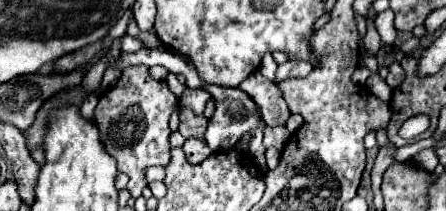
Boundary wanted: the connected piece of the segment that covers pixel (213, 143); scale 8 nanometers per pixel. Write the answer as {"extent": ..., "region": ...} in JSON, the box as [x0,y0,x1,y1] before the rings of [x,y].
{"extent":[203,85,261,151],"region":[[[203,85],[217,103],[215,115],[209,119],[205,133],[207,145],[213,151],[233,147],[239,137],[261,125],[261,113],[255,101],[241,89],[225,89],[219,85]]]}

